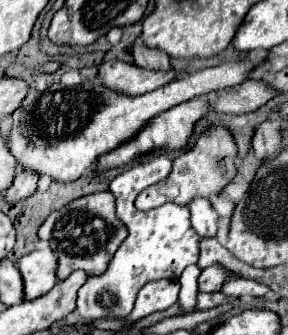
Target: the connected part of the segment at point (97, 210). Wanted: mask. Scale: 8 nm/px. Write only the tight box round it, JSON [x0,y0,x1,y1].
[38,191,128,279]

